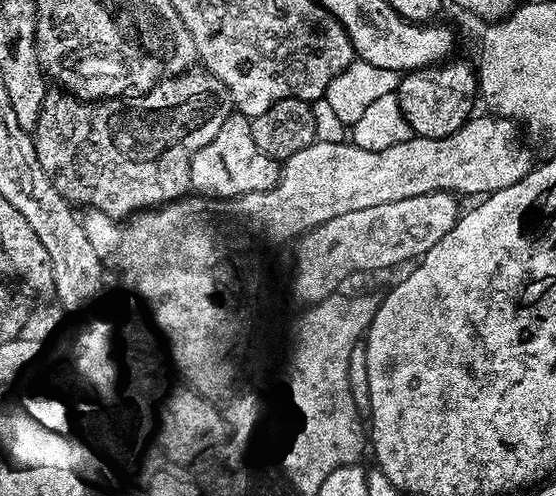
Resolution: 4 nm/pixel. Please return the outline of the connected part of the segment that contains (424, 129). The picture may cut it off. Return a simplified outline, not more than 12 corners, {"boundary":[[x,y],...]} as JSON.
{"boundary":[[473,62],[407,71],[396,94],[415,136],[448,137],[480,99]]}

